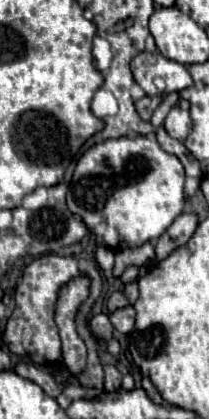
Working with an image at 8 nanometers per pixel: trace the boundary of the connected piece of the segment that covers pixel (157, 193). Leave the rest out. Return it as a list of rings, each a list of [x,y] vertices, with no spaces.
[[[149,137],[105,139],[81,155],[69,185],[67,207],[71,213],[83,219],[83,223],[91,229],[99,245],[105,245],[109,249],[139,247],[145,241],[159,239],[165,233],[165,229],[173,223],[173,219],[183,213],[185,205],[183,183],[185,171],[181,161],[175,155],[165,153],[155,139]]]

